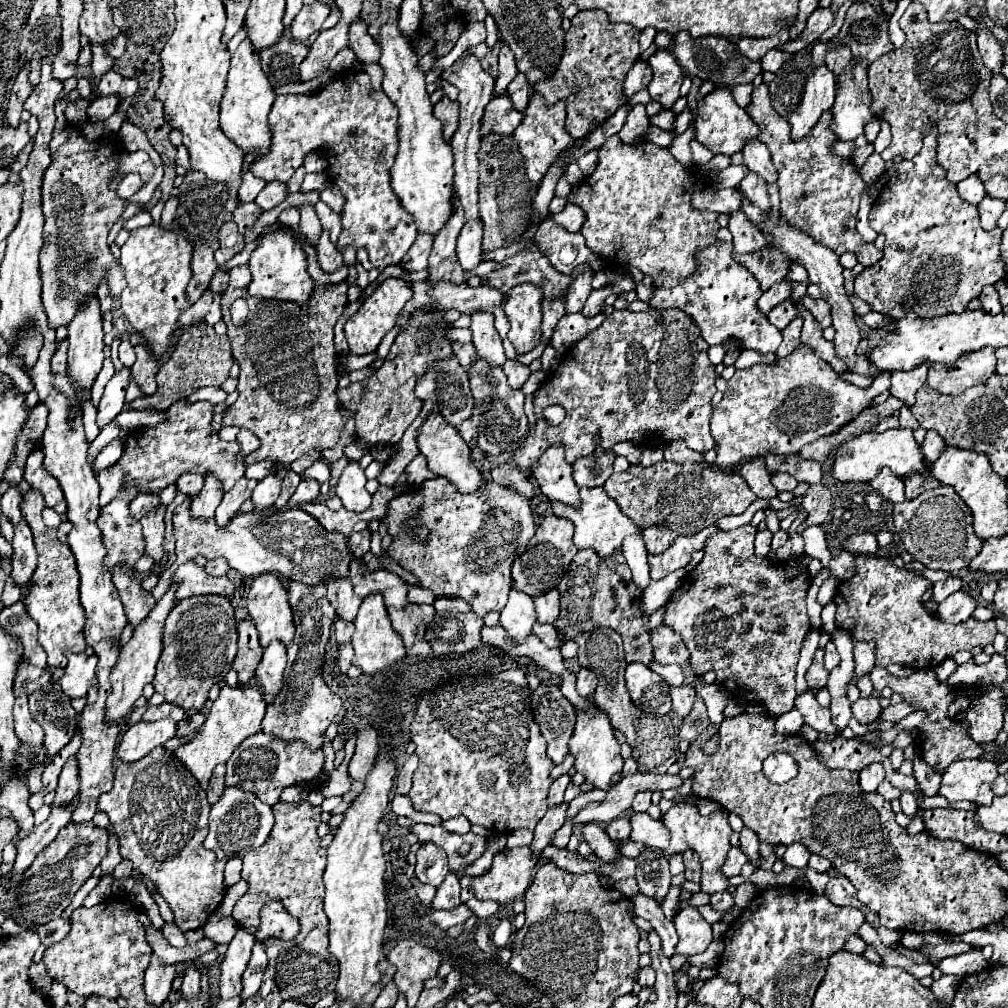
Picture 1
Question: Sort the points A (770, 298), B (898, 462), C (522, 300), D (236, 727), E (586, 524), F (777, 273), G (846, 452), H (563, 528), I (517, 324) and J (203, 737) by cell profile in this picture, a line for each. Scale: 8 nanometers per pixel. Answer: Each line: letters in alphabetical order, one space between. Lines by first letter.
A
B G
C I
D J
E
F
H

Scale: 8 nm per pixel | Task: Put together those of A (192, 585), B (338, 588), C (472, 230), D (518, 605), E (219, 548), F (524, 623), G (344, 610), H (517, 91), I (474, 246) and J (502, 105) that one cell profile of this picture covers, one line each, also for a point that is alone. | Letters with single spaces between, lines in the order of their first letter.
A
B G
C I
D F
E
H
J

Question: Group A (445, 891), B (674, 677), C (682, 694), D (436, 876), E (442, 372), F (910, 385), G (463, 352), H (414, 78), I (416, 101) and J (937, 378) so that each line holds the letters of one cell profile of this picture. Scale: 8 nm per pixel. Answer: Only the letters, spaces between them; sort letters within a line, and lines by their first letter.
A
B
C
D
E
F
G
H I
J

